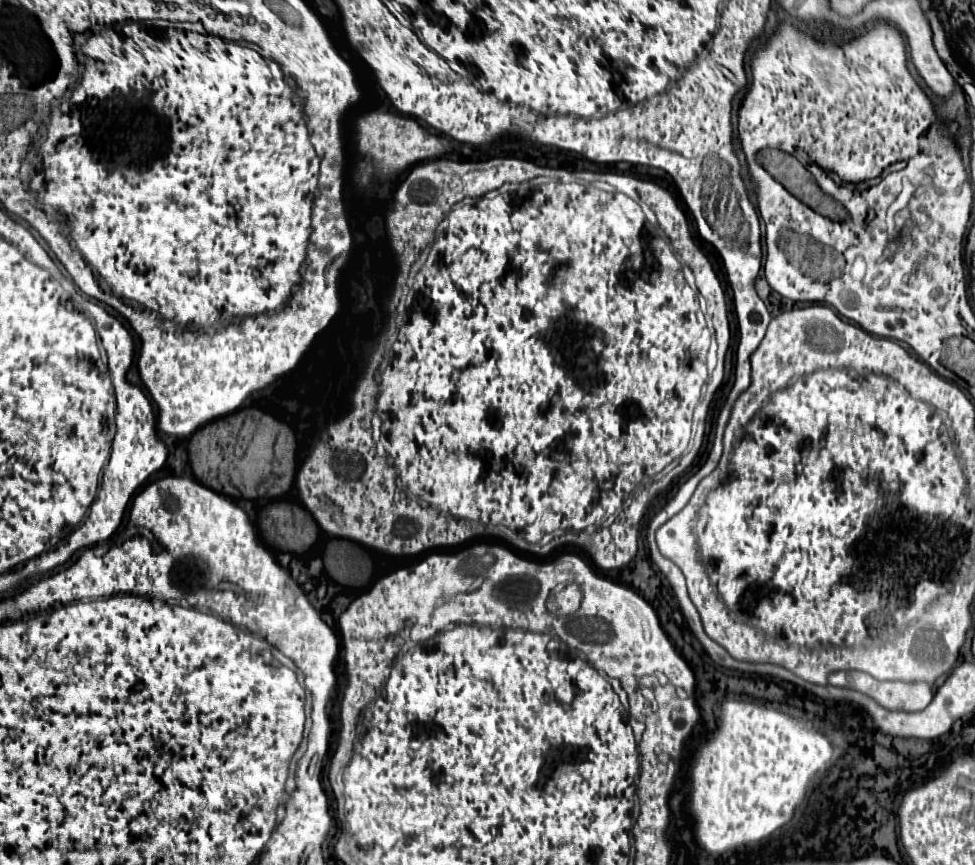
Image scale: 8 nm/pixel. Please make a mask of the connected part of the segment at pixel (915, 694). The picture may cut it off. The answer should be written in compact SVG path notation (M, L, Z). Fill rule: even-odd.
M844 670L828 676L828 682L838 688L848 688L862 692L876 700L886 710L902 710L902 712L920 712L932 700L932 688L924 682L906 684L906 682L878 682L870 674Z

